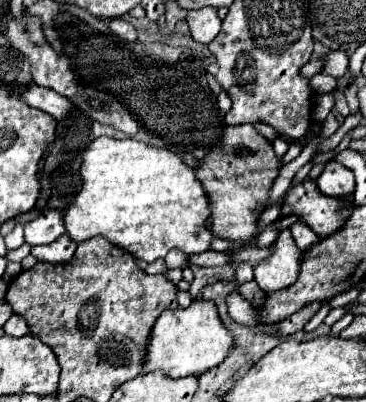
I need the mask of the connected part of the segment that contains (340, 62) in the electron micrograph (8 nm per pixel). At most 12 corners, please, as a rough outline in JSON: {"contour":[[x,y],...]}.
{"contour":[[329,51],[323,57],[321,73],[339,77],[349,65],[345,51]]}

